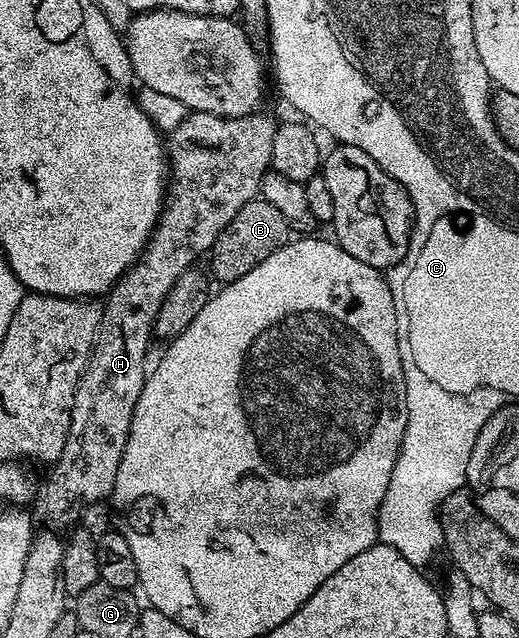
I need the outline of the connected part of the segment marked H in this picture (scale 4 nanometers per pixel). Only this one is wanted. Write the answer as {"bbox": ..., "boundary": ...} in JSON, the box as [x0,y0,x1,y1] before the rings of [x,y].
{"bbox":[45,110,278,525],"boundary":[[[258,110],[243,118],[227,118],[226,116],[216,116],[210,112],[189,112],[183,122],[179,122],[179,126],[175,126],[173,132],[167,136],[167,191],[165,193],[165,207],[161,209],[161,218],[157,222],[156,228],[149,236],[149,241],[145,243],[145,249],[141,251],[141,259],[136,260],[132,266],[125,272],[124,276],[119,278],[119,282],[107,294],[101,310],[101,325],[97,331],[97,337],[93,343],[93,352],[89,355],[87,366],[83,370],[83,374],[77,383],[75,390],[75,402],[71,410],[71,426],[67,430],[67,442],[63,446],[63,454],[59,454],[59,458],[54,460],[48,469],[49,477],[45,480],[45,504],[49,507],[49,512],[61,524],[72,525],[74,523],[73,516],[77,516],[81,512],[84,504],[97,504],[100,500],[108,501],[113,494],[115,486],[115,474],[119,472],[119,462],[123,456],[123,450],[127,444],[129,437],[129,427],[131,426],[131,418],[133,417],[133,407],[135,402],[139,402],[139,394],[145,385],[145,377],[147,375],[147,364],[145,368],[145,355],[149,352],[149,340],[154,339],[153,323],[159,314],[159,310],[163,306],[163,298],[167,298],[167,294],[171,290],[171,286],[175,286],[175,278],[179,278],[179,274],[183,274],[189,268],[194,267],[198,263],[197,259],[201,255],[208,253],[214,242],[219,238],[219,234],[229,223],[231,218],[235,218],[235,214],[239,214],[239,210],[243,210],[243,206],[247,206],[247,202],[258,199],[261,191],[261,183],[266,172],[270,171],[273,159],[271,158],[271,150],[275,147],[275,134],[277,133],[278,121],[272,120],[269,116],[264,116],[264,111]]]}

